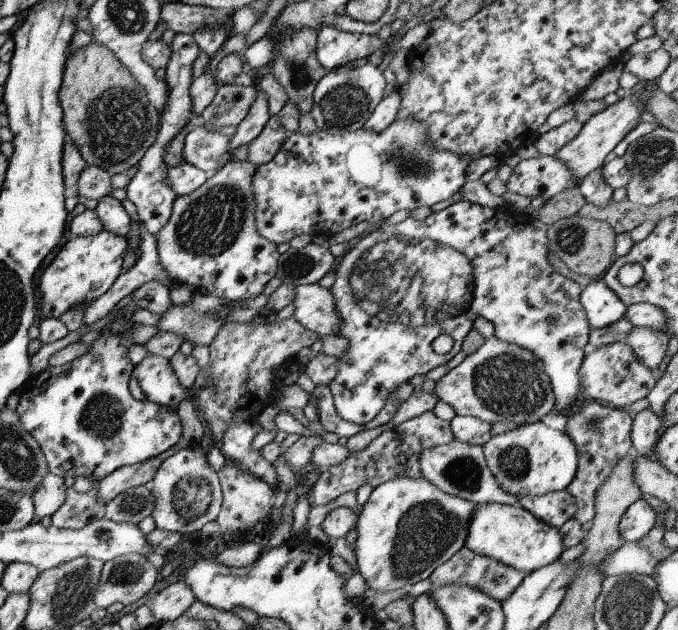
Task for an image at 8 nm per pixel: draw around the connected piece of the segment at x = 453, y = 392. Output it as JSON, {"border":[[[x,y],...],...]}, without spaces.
{"border":[[[491,335],[447,374],[435,381],[434,394],[449,404],[455,415],[469,415],[490,425],[495,422],[515,422],[528,425],[553,412],[555,398],[543,362],[529,350],[507,344]]]}

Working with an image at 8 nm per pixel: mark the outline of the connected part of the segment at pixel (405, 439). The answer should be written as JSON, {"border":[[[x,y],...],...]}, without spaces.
{"border":[[[432,411],[423,412],[419,416],[402,422],[397,427],[383,430],[367,448],[359,452],[350,452],[341,464],[322,470],[309,492],[310,506],[323,506],[323,504],[337,498],[339,494],[353,492],[363,484],[367,484],[374,489],[376,486],[394,478],[405,477],[413,478],[413,480],[421,478],[419,454],[423,450],[435,448],[435,446],[445,446],[445,444],[453,442],[453,439],[450,423],[439,419],[433,415]]]}

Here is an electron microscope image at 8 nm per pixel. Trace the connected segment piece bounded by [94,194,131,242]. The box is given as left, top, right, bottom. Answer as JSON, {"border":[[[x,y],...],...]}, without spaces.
{"border":[[[110,194],[104,196],[97,201],[94,211],[97,218],[99,218],[99,222],[101,222],[101,226],[103,226],[102,230],[111,232],[115,236],[121,236],[127,242],[129,238],[127,232],[129,232],[131,222],[123,205],[118,200],[111,197]]]}

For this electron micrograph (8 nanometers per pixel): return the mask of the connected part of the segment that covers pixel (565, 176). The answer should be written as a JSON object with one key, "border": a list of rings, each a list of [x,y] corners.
{"border":[[[538,156],[521,160],[512,168],[505,190],[542,201],[575,186],[575,176],[569,168],[553,157]]]}

